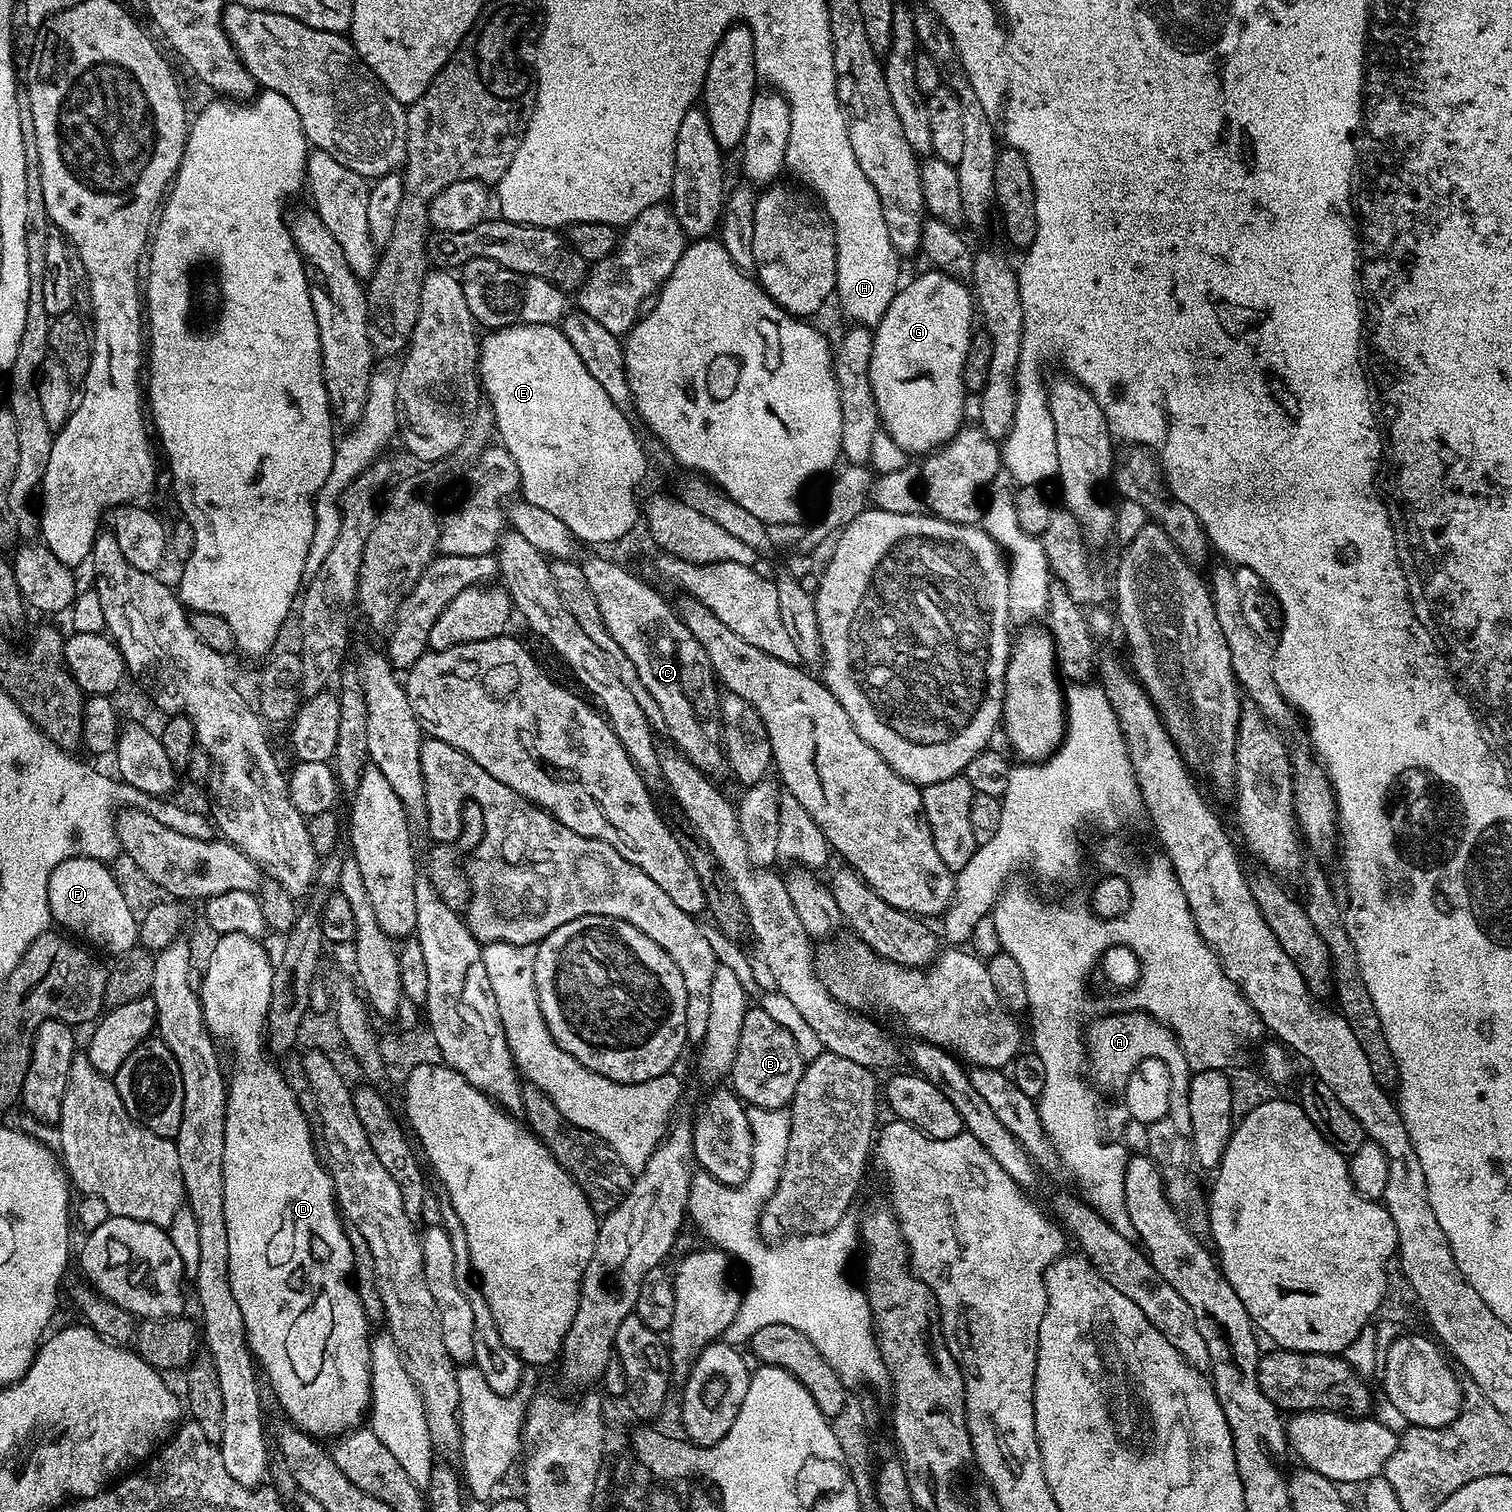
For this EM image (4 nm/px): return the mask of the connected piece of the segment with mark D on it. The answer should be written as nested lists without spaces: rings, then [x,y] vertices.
[[[226,932],[223,933],[223,935],[221,935],[217,940],[220,941],[218,941],[217,944],[213,946],[212,953],[210,953],[208,956],[208,965],[206,965],[204,968],[204,977],[201,978],[200,984],[198,980],[198,993],[200,997],[201,1010],[204,1012],[205,1026],[217,1041],[221,1042],[221,1040],[228,1040],[228,1048],[230,1051],[232,1051],[232,1060],[234,1063],[236,1063],[236,1069],[233,1070],[232,1076],[230,1072],[230,1075],[226,1080],[226,1103],[224,1105],[224,1153],[222,1154],[222,1162],[224,1163],[224,1225],[226,1226],[226,1242],[230,1246],[230,1270],[228,1271],[228,1277],[230,1278],[230,1290],[234,1294],[234,1302],[238,1302],[238,1310],[242,1310],[244,1330],[248,1337],[248,1349],[252,1351],[255,1363],[262,1369],[263,1375],[264,1372],[266,1375],[268,1375],[268,1380],[270,1383],[272,1383],[272,1392],[274,1395],[276,1395],[277,1402],[280,1403],[282,1407],[284,1407],[285,1414],[288,1415],[285,1417],[287,1417],[289,1421],[294,1422],[296,1427],[299,1428],[301,1432],[306,1432],[309,1434],[317,1434],[316,1432],[321,1432],[321,1434],[324,1436],[330,1435],[331,1432],[346,1431],[345,1433],[347,1433],[349,1430],[355,1429],[357,1425],[361,1423],[360,1415],[362,1415],[363,1412],[365,1415],[365,1413],[369,1411],[370,1401],[372,1399],[372,1363],[370,1362],[370,1350],[368,1349],[368,1345],[370,1343],[370,1331],[368,1332],[370,1321],[367,1314],[364,1312],[362,1302],[358,1298],[358,1294],[356,1293],[356,1286],[352,1277],[352,1240],[350,1239],[350,1235],[348,1236],[349,1229],[346,1227],[345,1221],[342,1219],[342,1213],[338,1207],[336,1189],[332,1186],[332,1177],[330,1175],[329,1169],[322,1163],[321,1157],[320,1160],[318,1157],[316,1157],[316,1148],[314,1145],[312,1145],[312,1128],[310,1125],[308,1125],[307,1118],[304,1117],[307,1116],[305,1109],[301,1108],[300,1103],[298,1103],[296,1100],[296,1096],[290,1091],[290,1089],[288,1089],[288,1084],[286,1081],[284,1081],[283,1071],[281,1071],[277,1065],[275,1068],[274,1065],[267,1064],[267,1062],[264,1061],[264,1056],[266,1057],[265,1024],[267,1022],[267,1010],[270,1006],[271,998],[271,978],[274,965],[273,957],[268,957],[268,952],[263,948],[262,945],[260,945],[261,941],[259,939],[246,936],[243,932]]]

